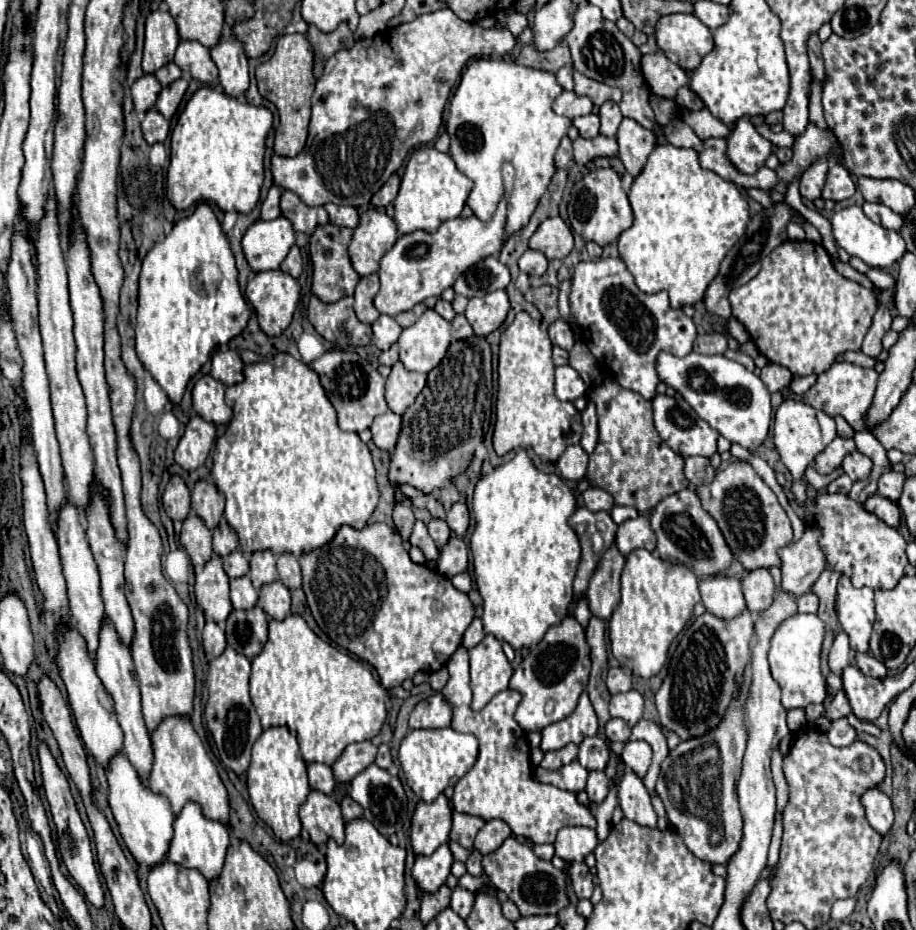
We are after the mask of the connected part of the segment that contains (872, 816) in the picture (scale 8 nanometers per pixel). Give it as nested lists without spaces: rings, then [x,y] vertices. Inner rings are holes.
[[[869,789],[863,795],[863,807],[867,811],[867,821],[869,825],[879,833],[887,835],[893,827],[893,807],[891,799],[879,791],[879,789]]]

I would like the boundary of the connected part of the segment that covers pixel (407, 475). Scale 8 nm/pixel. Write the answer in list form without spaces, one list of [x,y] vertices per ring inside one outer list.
[[[473,335],[465,341],[453,341],[443,361],[429,373],[425,389],[417,395],[415,403],[403,413],[401,437],[389,461],[389,483],[393,485],[413,485],[425,495],[439,491],[447,481],[465,473],[473,459],[475,447],[483,441],[483,421],[491,413],[491,347],[485,337]]]

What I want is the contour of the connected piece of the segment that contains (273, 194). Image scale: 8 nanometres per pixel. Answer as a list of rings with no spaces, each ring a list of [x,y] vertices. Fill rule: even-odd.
[[[273,185],[273,187],[269,189],[267,199],[263,201],[263,207],[261,207],[261,219],[269,221],[269,219],[277,219],[277,217],[281,215],[279,199],[281,199],[281,189],[279,189],[277,185]]]

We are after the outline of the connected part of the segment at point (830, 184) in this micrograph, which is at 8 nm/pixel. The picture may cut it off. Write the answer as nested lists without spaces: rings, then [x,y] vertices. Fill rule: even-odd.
[[[829,161],[829,173],[827,173],[827,183],[823,187],[823,199],[831,199],[831,201],[843,201],[849,199],[855,193],[855,183],[849,175],[849,171],[839,165]]]

